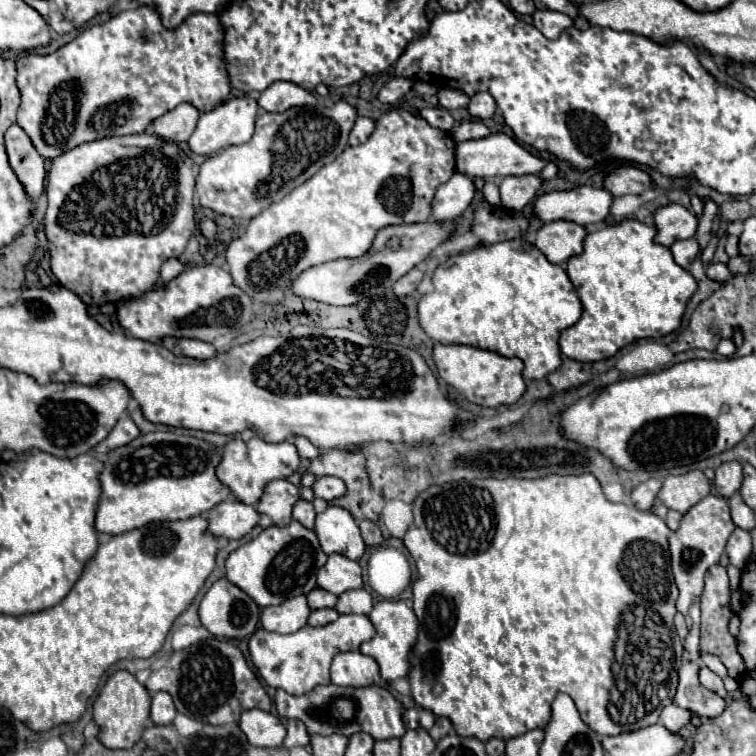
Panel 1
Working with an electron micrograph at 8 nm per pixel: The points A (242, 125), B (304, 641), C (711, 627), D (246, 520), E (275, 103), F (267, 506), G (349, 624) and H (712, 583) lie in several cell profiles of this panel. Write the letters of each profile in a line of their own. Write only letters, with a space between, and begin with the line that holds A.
A
B G
C H
D
E
F

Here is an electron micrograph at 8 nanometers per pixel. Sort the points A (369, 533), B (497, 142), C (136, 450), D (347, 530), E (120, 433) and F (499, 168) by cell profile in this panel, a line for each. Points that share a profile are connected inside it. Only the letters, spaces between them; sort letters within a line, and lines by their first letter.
A
B F
C
D
E

